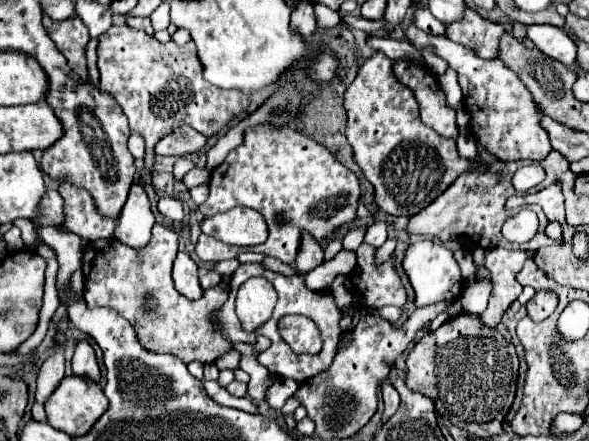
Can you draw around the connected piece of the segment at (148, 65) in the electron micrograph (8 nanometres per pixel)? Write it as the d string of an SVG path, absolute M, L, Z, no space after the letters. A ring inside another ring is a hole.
M128 25L110 27L98 41L98 87L100 91L112 95L114 101L122 107L132 133L144 137L146 173L152 173L154 169L154 145L162 137L166 137L178 123L194 127L204 137L212 137L230 123L230 117L234 119L248 109L250 97L246 93L216 89L208 81L204 81L202 65L198 65L196 45L192 41L182 47L174 41L160 43L144 31L130 29Z

